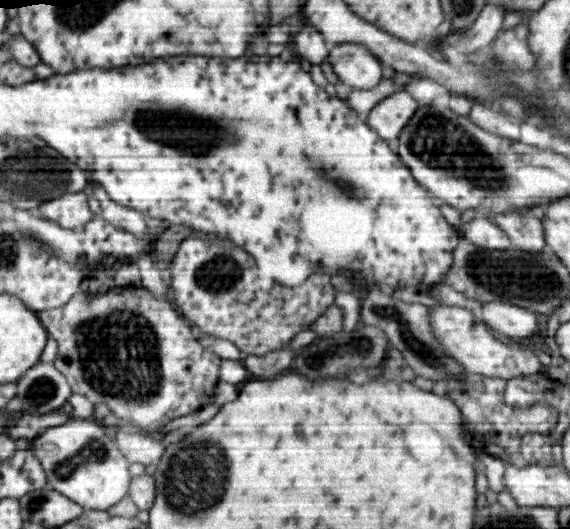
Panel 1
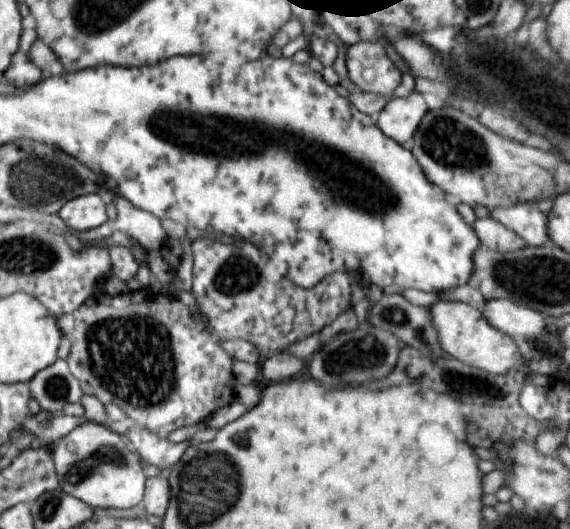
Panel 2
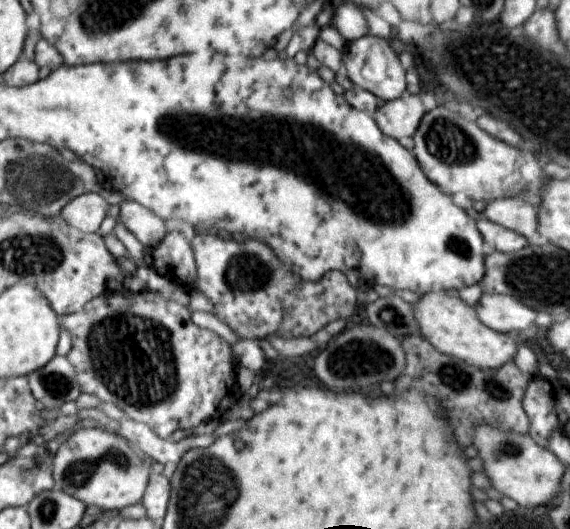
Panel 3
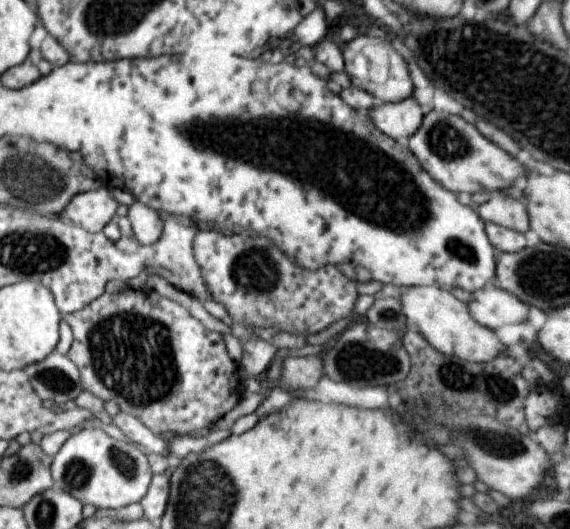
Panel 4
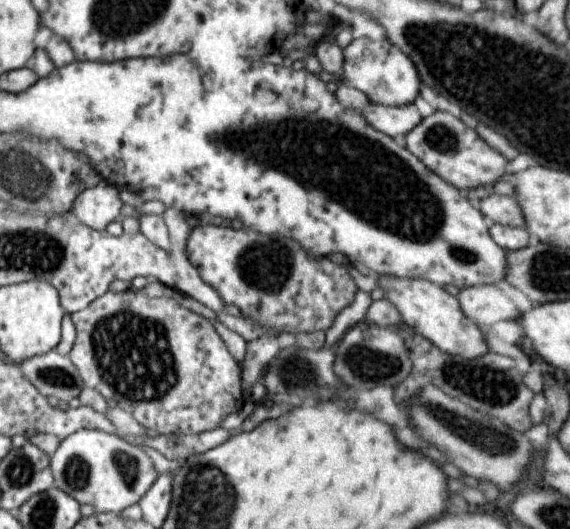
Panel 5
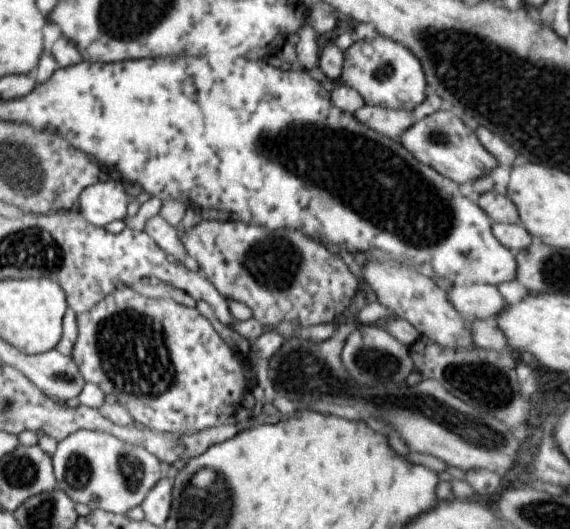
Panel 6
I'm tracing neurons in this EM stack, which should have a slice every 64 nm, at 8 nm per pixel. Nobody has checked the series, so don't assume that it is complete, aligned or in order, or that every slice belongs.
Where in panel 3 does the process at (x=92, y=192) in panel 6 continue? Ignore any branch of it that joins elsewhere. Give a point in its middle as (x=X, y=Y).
(x=88, y=213)

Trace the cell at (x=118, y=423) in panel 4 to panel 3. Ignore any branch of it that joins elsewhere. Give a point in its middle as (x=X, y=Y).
(x=158, y=450)

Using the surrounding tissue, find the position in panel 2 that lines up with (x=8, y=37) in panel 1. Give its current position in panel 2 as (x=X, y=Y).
(x=20, y=41)

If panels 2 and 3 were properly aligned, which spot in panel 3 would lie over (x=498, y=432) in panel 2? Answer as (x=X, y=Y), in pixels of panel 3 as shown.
(x=498, y=432)

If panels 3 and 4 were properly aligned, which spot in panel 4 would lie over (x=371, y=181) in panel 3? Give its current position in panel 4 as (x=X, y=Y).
(x=371, y=181)

